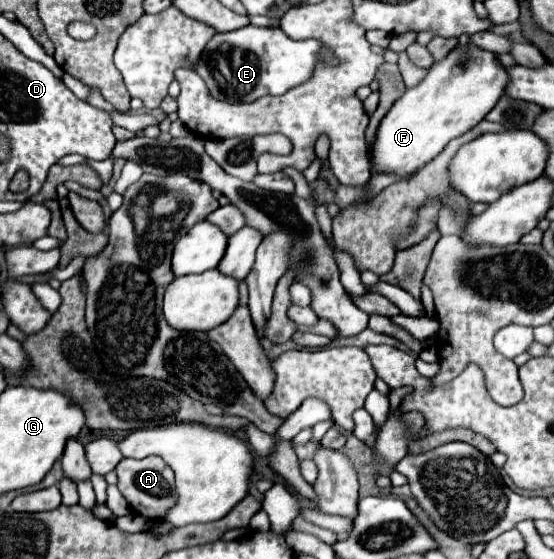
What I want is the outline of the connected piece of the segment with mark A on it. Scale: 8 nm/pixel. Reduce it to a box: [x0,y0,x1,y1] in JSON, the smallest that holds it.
[116,455,176,521]

